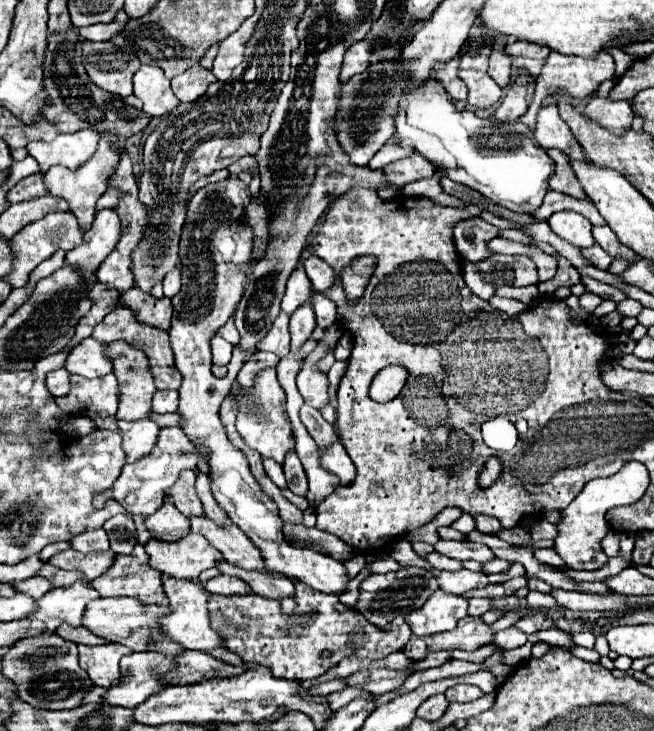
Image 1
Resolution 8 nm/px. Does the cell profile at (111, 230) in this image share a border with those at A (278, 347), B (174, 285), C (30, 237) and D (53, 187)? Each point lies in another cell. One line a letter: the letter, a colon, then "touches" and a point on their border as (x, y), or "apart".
A: apart
B: apart
C: touches (79, 244)
D: touches (92, 223)

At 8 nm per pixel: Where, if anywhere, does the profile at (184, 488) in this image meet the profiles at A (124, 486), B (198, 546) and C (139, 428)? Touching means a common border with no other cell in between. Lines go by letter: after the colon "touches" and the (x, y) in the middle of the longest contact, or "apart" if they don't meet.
A: touches (177, 480)
B: apart
C: apart

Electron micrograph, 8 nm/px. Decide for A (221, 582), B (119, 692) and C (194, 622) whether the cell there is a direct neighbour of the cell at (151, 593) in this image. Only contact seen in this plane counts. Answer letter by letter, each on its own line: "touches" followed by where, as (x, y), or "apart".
A: apart
B: apart
C: touches (165, 594)

